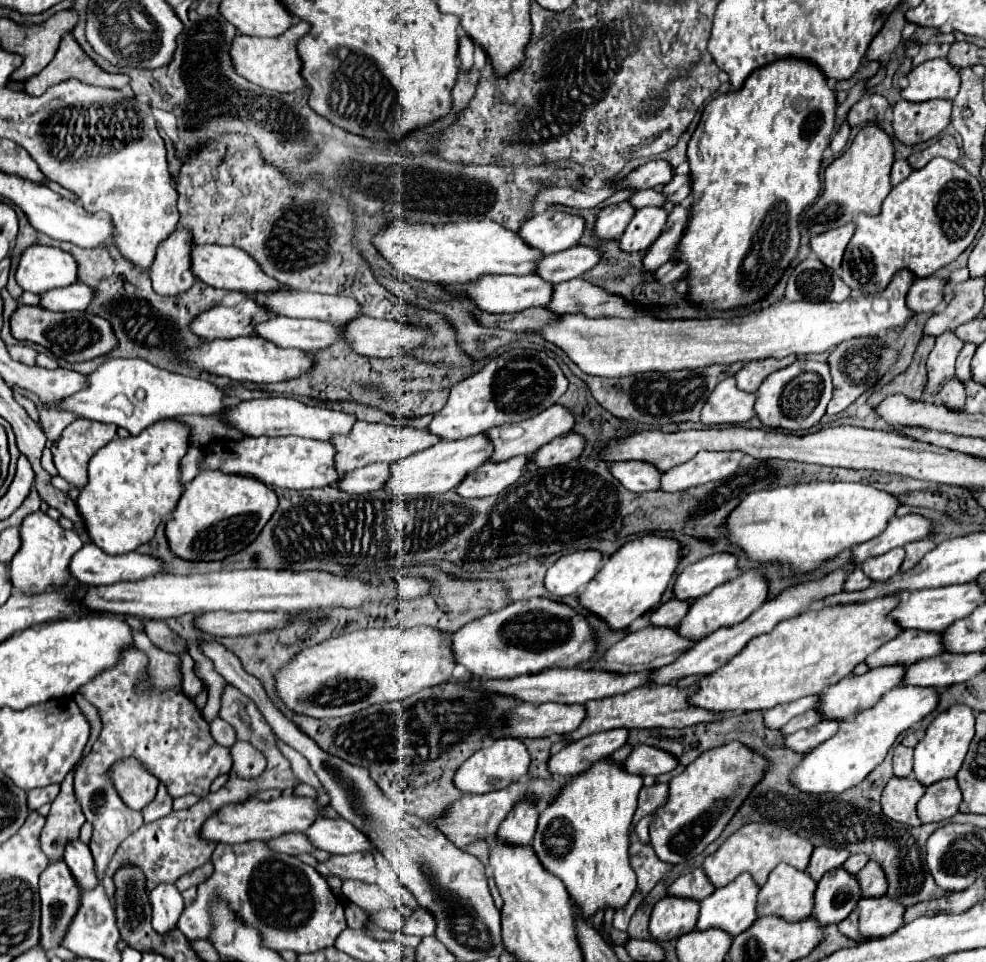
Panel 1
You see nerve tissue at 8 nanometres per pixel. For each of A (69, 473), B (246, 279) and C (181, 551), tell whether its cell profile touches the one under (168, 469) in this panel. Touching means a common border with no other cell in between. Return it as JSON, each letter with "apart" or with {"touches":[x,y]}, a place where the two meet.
{"A":{"touches":[89,461]},"B":"apart","C":{"touches":[174,506]}}

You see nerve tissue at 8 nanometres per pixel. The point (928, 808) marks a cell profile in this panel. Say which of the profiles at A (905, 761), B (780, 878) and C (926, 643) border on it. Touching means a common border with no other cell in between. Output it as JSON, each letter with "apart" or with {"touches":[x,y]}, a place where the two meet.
{"A":"apart","B":"apart","C":"apart"}

